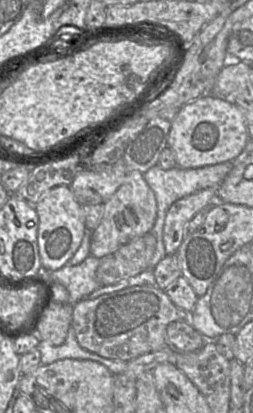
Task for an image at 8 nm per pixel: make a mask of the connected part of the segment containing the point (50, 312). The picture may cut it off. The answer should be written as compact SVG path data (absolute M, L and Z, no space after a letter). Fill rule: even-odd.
M51 301L40 318L35 335L41 341L49 341L54 346L61 345L71 328L74 305Z

